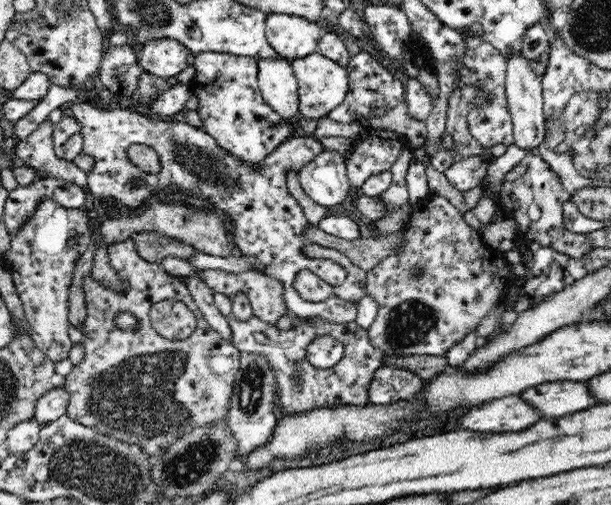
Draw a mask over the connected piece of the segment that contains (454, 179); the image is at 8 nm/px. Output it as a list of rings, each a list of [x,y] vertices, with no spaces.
[[[469,156],[450,165],[444,174],[449,183],[460,192],[479,187],[485,178],[489,160],[481,156]]]

